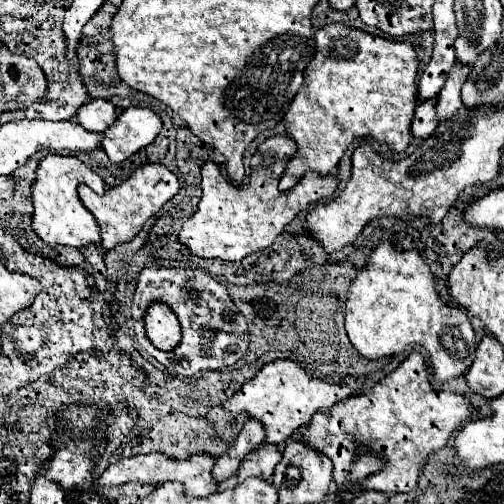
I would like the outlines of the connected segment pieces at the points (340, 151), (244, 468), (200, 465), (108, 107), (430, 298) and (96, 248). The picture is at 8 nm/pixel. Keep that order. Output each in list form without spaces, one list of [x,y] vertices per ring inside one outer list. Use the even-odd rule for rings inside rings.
[[[338,23],[326,25],[324,29],[320,29],[320,31],[316,33],[316,47],[318,47],[316,57],[310,61],[308,69],[304,70],[304,85],[302,85],[302,91],[296,93],[296,97],[294,97],[294,101],[292,101],[292,105],[290,105],[288,113],[286,113],[286,117],[284,117],[290,137],[298,143],[298,153],[296,153],[294,159],[288,163],[288,167],[286,167],[288,173],[284,173],[282,179],[280,179],[280,191],[292,189],[308,169],[314,169],[314,171],[318,171],[318,173],[322,173],[322,175],[332,173],[332,171],[336,169],[340,157],[344,155],[344,151],[348,149],[348,145],[350,145],[356,137],[372,135],[372,137],[376,137],[378,141],[386,141],[394,151],[404,151],[404,149],[410,145],[410,127],[412,127],[412,117],[414,117],[416,103],[418,103],[416,97],[418,97],[418,65],[420,65],[420,63],[418,63],[418,53],[416,53],[416,49],[414,49],[410,43],[406,43],[406,41],[404,41],[404,43],[398,43],[398,41],[392,41],[392,39],[384,39],[384,37],[370,35],[370,33],[360,31],[360,29],[352,29],[352,27],[338,25]]]
[[[262,443],[258,449],[248,453],[238,469],[238,481],[248,479],[248,477],[264,477],[270,479],[276,463],[282,459],[282,453],[278,451],[276,445]]]
[[[146,453],[146,455],[134,455],[128,459],[120,459],[114,465],[110,465],[102,477],[100,485],[122,485],[124,481],[144,481],[144,483],[166,483],[166,481],[180,481],[186,485],[186,491],[192,497],[206,497],[218,491],[218,481],[212,477],[214,457],[208,453],[190,455],[186,459],[174,459],[164,453]]]
[[[94,99],[82,105],[76,115],[78,123],[84,125],[84,129],[92,129],[98,133],[104,133],[116,121],[116,117],[118,117],[116,107],[106,99]]]
[[[380,241],[372,249],[364,269],[348,289],[346,333],[366,359],[392,357],[414,345],[428,349],[438,381],[464,375],[476,351],[470,317],[436,293],[428,263],[418,251],[398,251],[390,241]]]
[[[88,245],[82,249],[82,255],[86,257],[86,261],[92,265],[94,275],[98,281],[104,281],[104,249],[100,245]]]

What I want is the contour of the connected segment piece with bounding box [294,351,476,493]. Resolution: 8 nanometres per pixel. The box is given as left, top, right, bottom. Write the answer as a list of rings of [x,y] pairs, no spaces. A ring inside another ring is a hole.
[[[412,351],[368,393],[352,395],[330,409],[321,409],[306,427],[294,433],[294,437],[310,441],[314,449],[320,449],[332,459],[334,483],[340,489],[344,489],[356,445],[372,445],[372,449],[380,449],[380,453],[388,457],[388,465],[376,473],[376,477],[368,477],[368,483],[364,481],[364,491],[376,489],[382,493],[406,493],[416,489],[430,453],[446,447],[452,431],[474,411],[476,407],[466,395],[454,391],[436,391],[428,381],[424,355]]]

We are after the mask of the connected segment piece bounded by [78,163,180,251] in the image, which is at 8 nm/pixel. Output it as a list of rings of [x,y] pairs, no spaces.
[[[154,163],[138,167],[132,173],[132,177],[122,181],[118,187],[112,187],[104,195],[96,195],[86,185],[78,187],[78,195],[80,195],[82,203],[86,205],[86,209],[96,217],[96,221],[102,227],[102,247],[106,251],[114,249],[120,243],[132,241],[140,233],[142,225],[154,213],[158,213],[164,207],[164,203],[168,203],[178,191],[180,191],[180,185],[178,185],[176,175],[170,169],[166,169],[164,165],[154,165]]]

